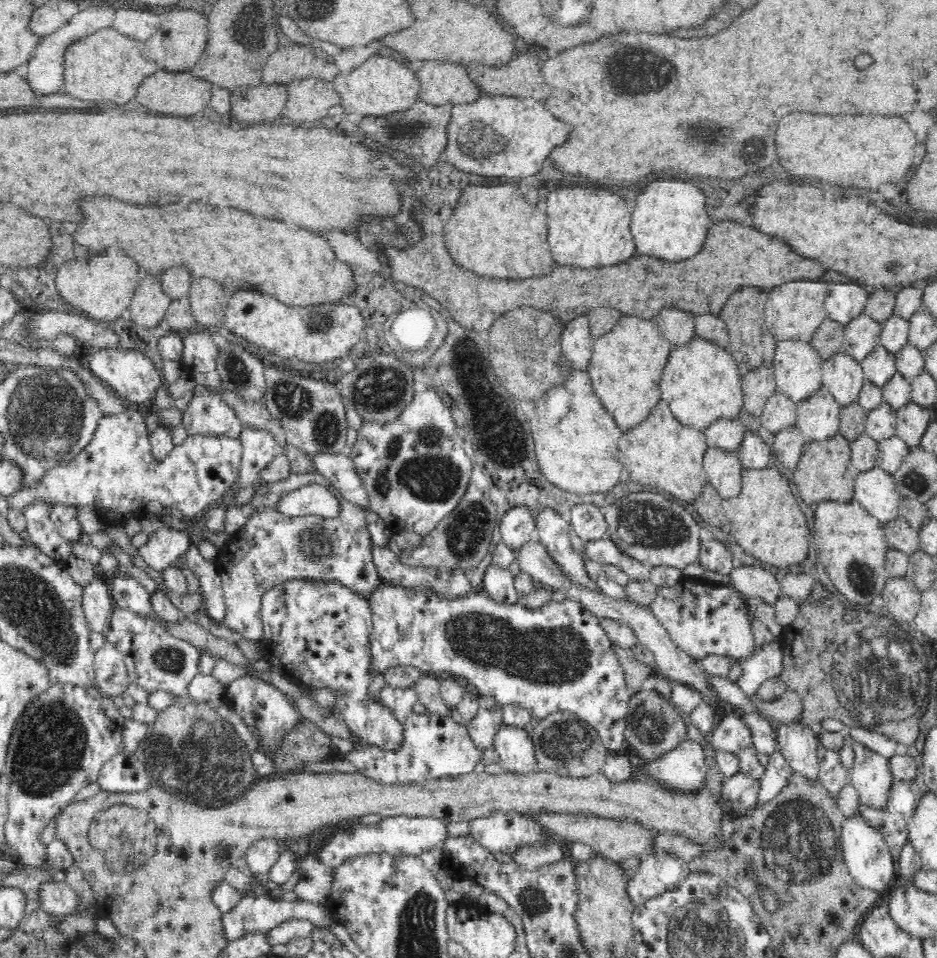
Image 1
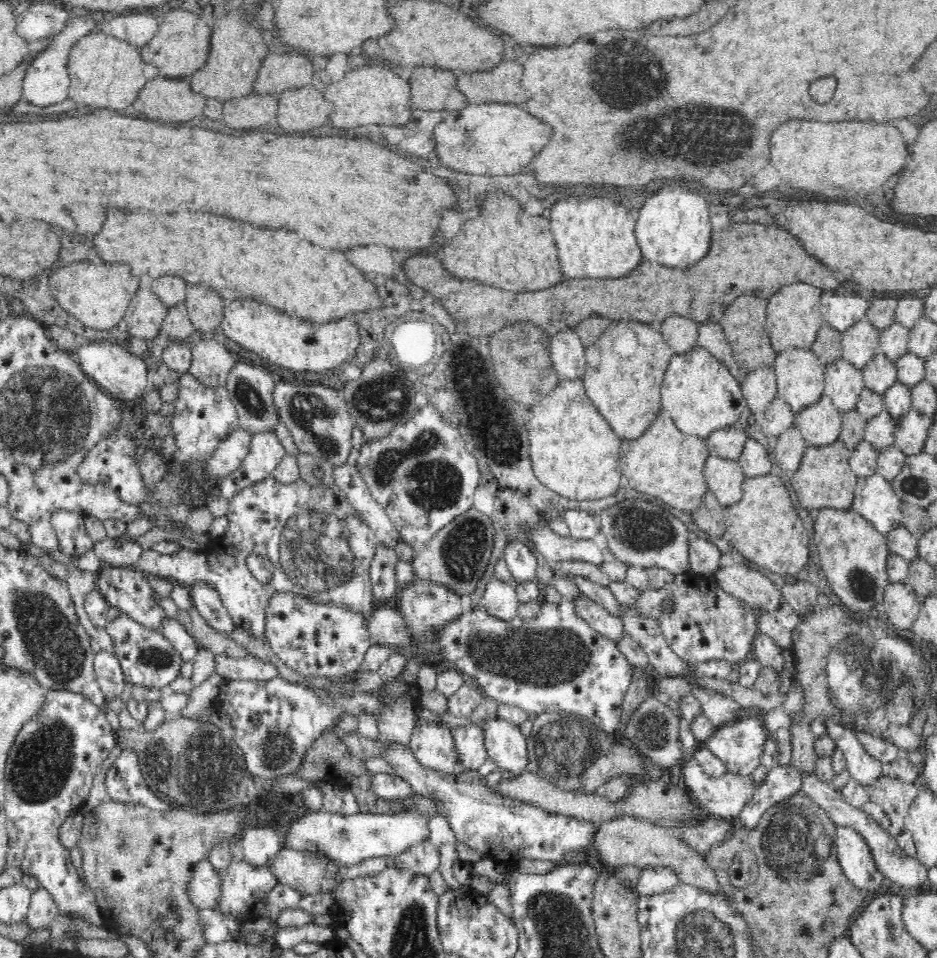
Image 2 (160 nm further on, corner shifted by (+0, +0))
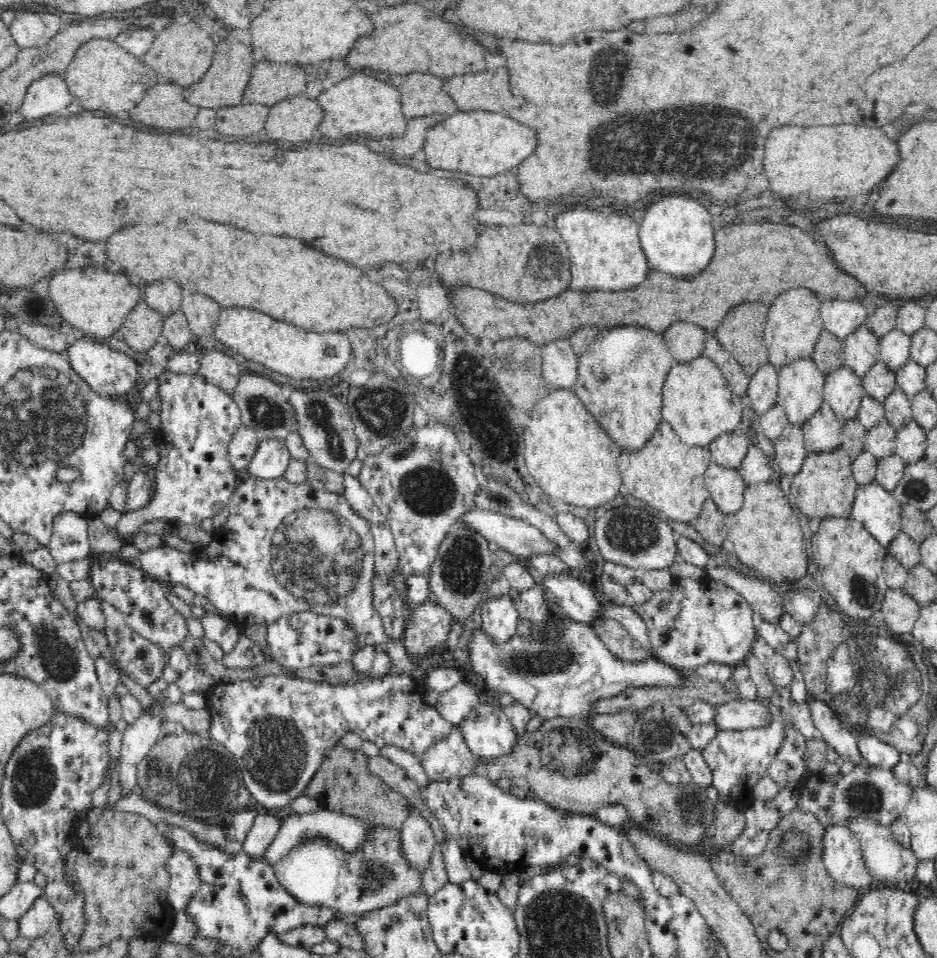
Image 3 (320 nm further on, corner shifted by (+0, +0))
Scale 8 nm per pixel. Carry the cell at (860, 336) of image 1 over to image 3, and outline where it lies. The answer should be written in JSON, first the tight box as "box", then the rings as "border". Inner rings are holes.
{"box":[841,324,879,379],"border":[[[866,324],[860,325],[842,340],[841,357],[860,379],[877,363],[879,338]]]}

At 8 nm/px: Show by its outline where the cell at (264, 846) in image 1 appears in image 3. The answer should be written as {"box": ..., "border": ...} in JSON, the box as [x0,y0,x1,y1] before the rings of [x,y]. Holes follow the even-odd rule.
{"box":[241,814,280,861],"border":[[[257,814],[241,843],[242,851],[250,857],[263,861],[279,831],[280,819],[268,814]]]}

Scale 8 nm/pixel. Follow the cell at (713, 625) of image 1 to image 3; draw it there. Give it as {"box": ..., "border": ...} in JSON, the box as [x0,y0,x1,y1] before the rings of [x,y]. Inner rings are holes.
{"box":[630,575,758,670],"border":[[[708,575],[700,579],[684,577],[675,579],[664,590],[653,592],[645,601],[630,602],[630,607],[646,623],[654,656],[674,669],[692,670],[706,663],[743,664],[746,656],[751,654],[753,643],[758,637],[754,622],[752,622],[754,609],[748,601],[735,590],[724,586],[717,580],[712,580]],[[660,602],[666,604],[665,610],[660,609]]]}

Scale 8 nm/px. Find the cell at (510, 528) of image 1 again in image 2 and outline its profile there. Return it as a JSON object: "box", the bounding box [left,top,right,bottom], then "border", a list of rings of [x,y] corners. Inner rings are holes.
{"box":[503,536,538,583],"border":[[[516,536],[516,538],[508,540],[504,546],[503,557],[508,563],[508,569],[510,569],[514,580],[518,583],[530,579],[536,580],[538,562],[528,544],[528,540],[522,540]]]}

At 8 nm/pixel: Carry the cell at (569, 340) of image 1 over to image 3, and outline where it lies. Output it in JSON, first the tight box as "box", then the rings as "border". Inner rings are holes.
{"box":[541,339,579,389],"border":[[[568,339],[546,343],[541,350],[543,377],[551,389],[570,388],[579,378],[578,356]]]}

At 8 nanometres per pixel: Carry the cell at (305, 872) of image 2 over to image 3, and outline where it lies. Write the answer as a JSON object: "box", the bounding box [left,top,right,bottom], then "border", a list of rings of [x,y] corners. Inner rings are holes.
{"box":[273,825,422,923],"border":[[[376,825],[368,834],[368,844],[356,855],[348,855],[335,844],[322,838],[295,847],[273,865],[282,887],[302,904],[324,906],[335,912],[336,918],[355,923],[360,913],[390,906],[402,896],[420,892],[422,873],[410,871],[399,850],[401,831]]]}

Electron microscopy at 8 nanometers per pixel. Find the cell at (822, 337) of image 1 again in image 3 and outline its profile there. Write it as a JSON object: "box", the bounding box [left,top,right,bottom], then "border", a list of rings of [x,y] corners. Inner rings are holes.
{"box":[810,328,844,374],"border":[[[823,328],[810,357],[824,374],[831,373],[844,364],[841,357],[841,346],[840,337]]]}

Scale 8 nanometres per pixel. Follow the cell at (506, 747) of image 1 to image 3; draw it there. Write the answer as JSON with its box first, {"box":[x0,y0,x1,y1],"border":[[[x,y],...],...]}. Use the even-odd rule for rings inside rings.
{"box":[460,702,520,759],"border":[[[481,702],[460,725],[472,753],[494,759],[512,754],[520,735],[501,706]]]}

